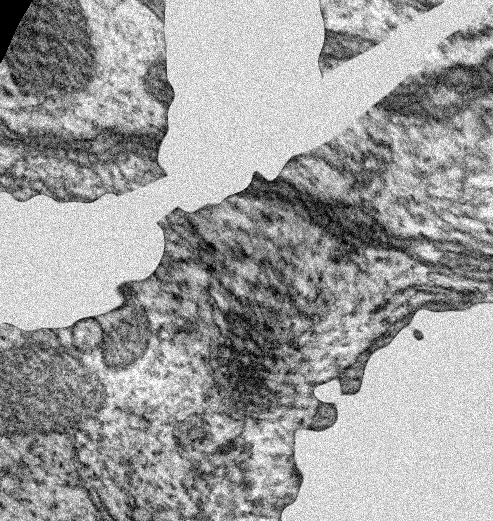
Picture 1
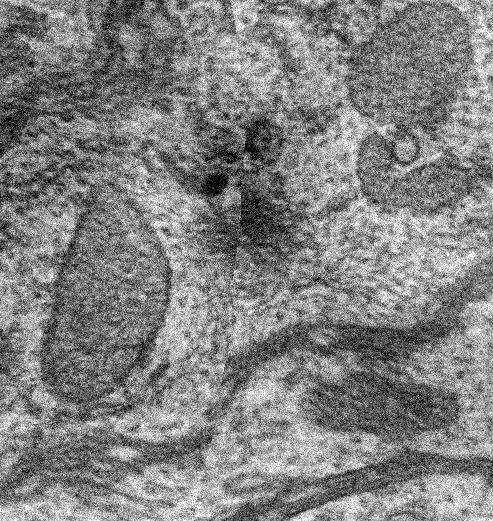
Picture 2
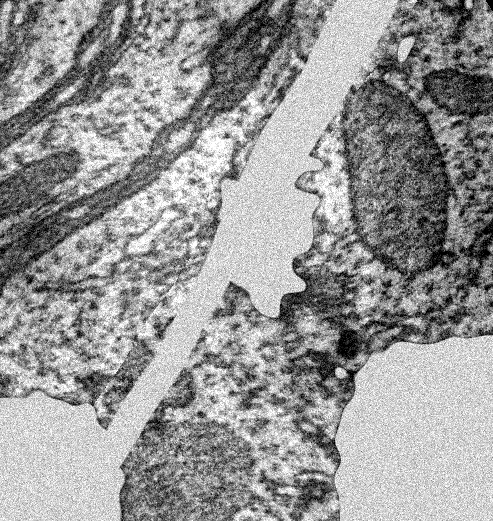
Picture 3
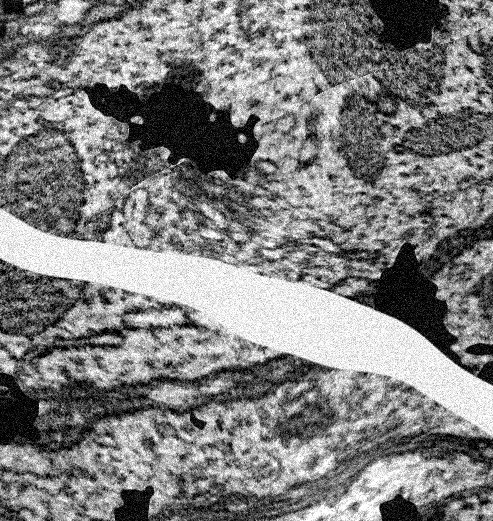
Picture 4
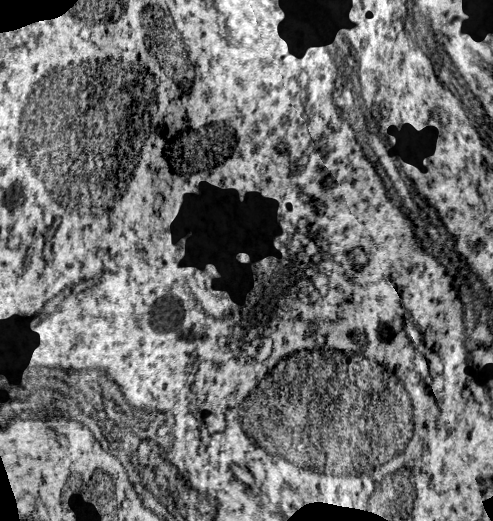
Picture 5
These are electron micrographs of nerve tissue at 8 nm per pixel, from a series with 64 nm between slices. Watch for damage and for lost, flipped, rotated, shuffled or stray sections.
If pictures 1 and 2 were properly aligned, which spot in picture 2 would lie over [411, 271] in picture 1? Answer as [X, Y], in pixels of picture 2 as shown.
[132, 424]

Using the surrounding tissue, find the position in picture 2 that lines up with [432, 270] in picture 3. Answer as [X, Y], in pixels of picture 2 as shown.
[106, 199]

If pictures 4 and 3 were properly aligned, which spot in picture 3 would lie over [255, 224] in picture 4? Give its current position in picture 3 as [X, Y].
[155, 279]

